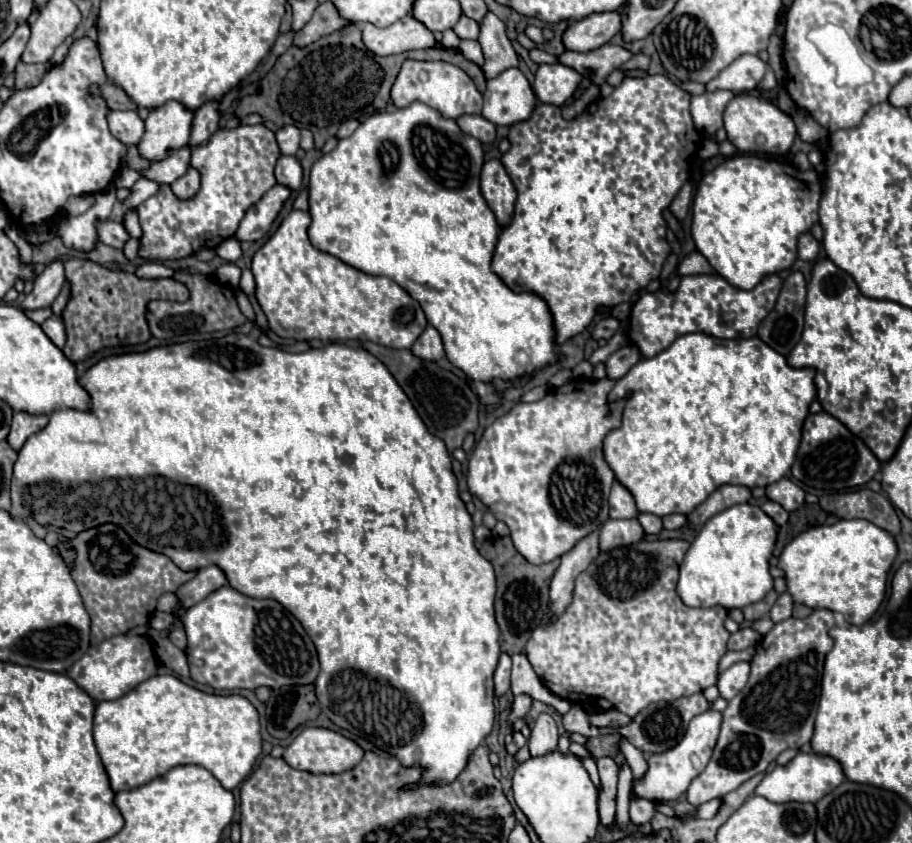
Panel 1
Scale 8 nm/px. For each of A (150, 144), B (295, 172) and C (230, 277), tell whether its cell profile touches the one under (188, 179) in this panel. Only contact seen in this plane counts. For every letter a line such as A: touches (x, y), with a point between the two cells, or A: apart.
A: apart
B: apart
C: apart

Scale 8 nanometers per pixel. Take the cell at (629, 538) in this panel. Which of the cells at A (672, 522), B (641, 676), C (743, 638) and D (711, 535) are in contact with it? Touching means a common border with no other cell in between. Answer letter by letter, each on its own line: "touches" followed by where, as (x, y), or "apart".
A: apart
B: touches (621, 547)
C: apart
D: apart

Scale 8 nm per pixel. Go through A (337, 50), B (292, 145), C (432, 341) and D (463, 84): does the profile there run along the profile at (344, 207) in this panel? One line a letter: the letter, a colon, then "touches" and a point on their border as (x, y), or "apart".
A: touches (373, 113)
B: apart
C: touches (440, 336)
D: touches (429, 107)

